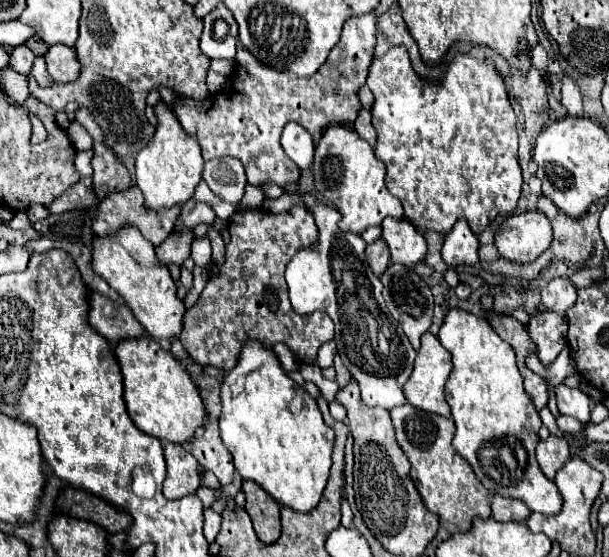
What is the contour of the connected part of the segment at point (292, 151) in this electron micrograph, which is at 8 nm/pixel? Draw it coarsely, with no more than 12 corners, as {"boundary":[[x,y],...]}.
{"boundary":[[287,123],[281,147],[301,169],[313,163],[313,139],[299,123]]}

